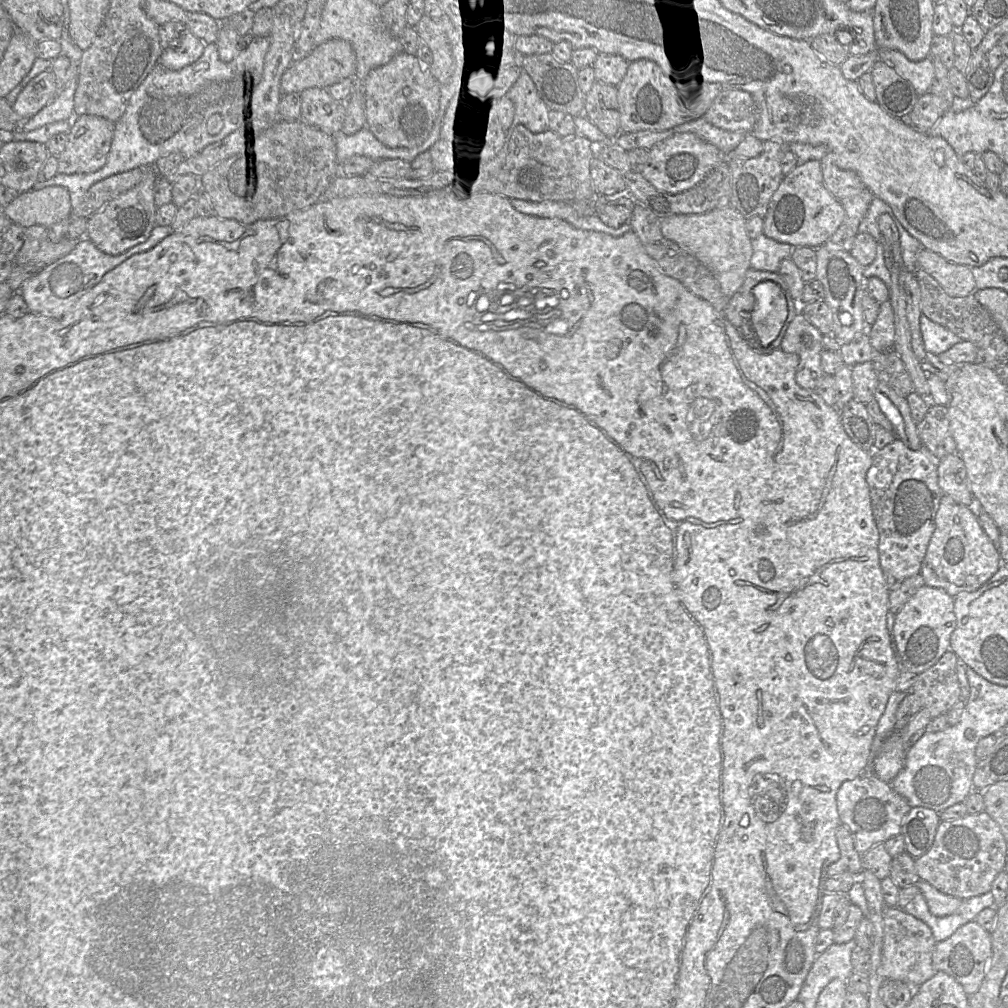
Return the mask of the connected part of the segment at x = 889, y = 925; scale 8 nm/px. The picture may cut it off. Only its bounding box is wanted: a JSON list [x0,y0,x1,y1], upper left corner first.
[878,906,937,987]

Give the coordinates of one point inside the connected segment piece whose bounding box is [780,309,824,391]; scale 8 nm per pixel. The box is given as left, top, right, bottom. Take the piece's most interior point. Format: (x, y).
(803, 338)

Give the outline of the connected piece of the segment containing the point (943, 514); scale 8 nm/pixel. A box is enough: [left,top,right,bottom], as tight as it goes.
[920,494,1001,597]

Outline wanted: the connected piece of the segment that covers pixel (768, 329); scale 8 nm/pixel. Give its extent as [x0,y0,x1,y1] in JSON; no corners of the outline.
[751,280,788,346]

